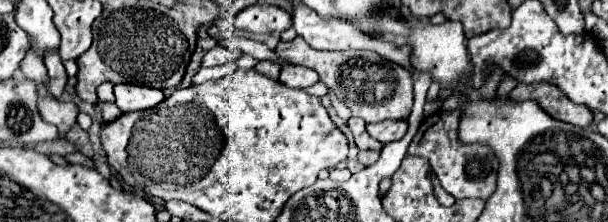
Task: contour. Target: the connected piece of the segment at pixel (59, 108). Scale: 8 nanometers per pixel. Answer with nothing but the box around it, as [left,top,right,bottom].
[37,90,79,140]

